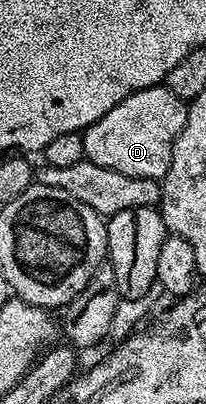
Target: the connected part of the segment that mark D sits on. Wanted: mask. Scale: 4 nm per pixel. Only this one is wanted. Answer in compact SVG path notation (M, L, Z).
M165 84L153 85L128 95L128 99L116 103L116 107L108 111L108 115L96 119L96 123L89 125L82 133L85 160L96 163L96 167L108 167L108 171L120 171L120 175L155 179L165 177L172 163L172 147L186 122L187 108L187 102L180 100Z

